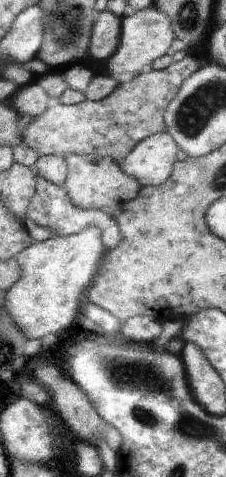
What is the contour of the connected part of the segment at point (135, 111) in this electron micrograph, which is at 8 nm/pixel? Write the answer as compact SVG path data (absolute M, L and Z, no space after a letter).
M191 54L175 61L163 70L151 69L148 73L135 75L128 82L119 83L107 98L90 101L86 98L79 104L63 103L48 106L22 131L22 142L28 147L39 148L53 154L97 154L111 157L118 163L145 137L155 132L165 132L164 112L166 106L178 93L179 87L202 65Z

